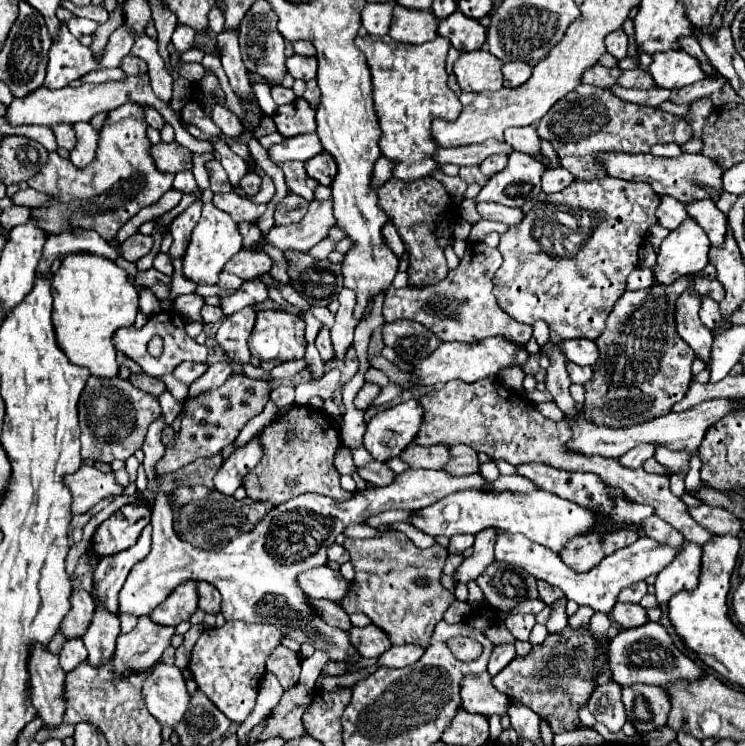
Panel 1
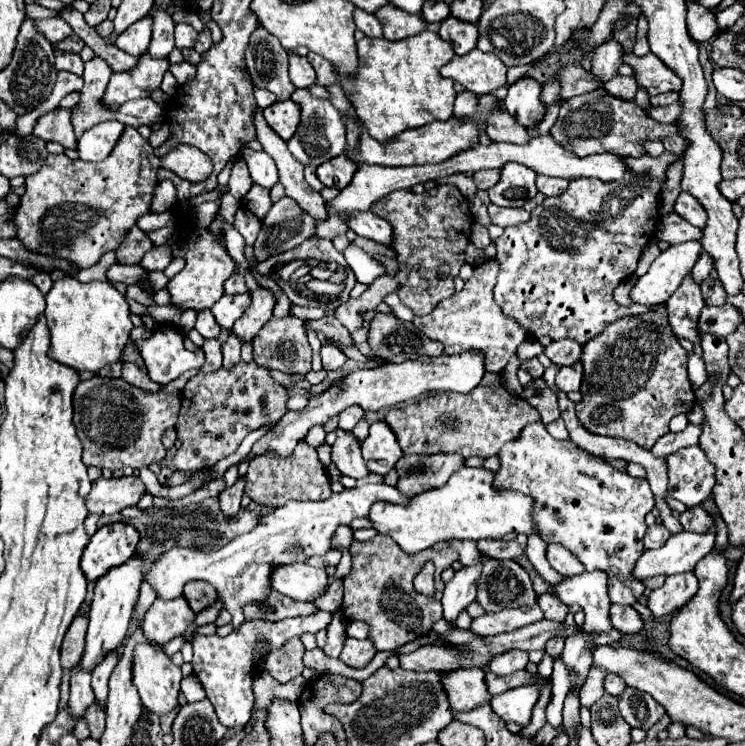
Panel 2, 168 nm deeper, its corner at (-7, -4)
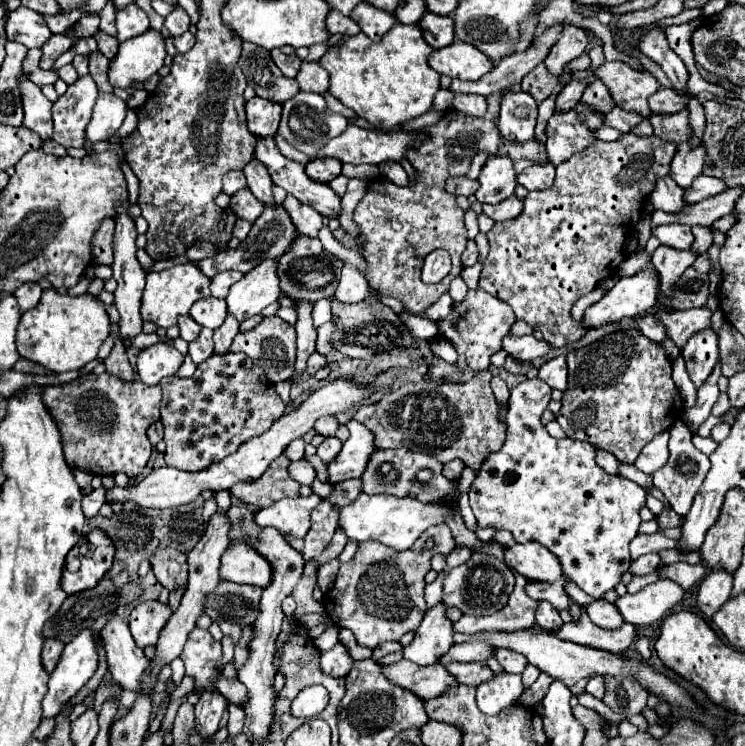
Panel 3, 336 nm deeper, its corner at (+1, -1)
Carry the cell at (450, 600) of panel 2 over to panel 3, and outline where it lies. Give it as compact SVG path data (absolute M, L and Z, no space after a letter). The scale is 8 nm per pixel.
M438 602L426 612L420 628L416 630L416 638L404 648L406 660L412 660L420 666L436 664L436 660L454 644L452 622L446 616L446 610L448 606Z

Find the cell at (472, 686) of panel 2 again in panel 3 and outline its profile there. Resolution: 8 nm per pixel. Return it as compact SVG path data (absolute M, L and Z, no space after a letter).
M400 660L390 666L382 666L386 678L416 696L428 700L428 698L438 698L444 694L444 690L450 690L452 686L458 686L456 678L448 674L448 670L440 664L436 666L416 666L414 662Z

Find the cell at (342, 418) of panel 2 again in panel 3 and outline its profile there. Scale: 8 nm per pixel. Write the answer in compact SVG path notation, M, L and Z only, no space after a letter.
M322 416L318 422L316 422L316 432L320 432L322 436L334 436L336 430L338 430L338 420L336 416Z

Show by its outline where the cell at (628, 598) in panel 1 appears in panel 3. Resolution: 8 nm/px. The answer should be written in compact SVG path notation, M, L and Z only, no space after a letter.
M538 378L526 380L510 392L504 446L496 454L490 454L478 470L468 490L470 506L480 528L502 528L512 532L520 544L536 540L550 548L558 556L564 576L572 578L586 594L598 600L608 590L614 590L622 582L622 574L630 568L628 544L638 534L638 510L646 504L646 492L620 474L606 474L600 470L594 458L596 448L590 442L576 442L572 438L558 440L546 432L540 416L542 408L546 408L552 398L550 392L552 388Z

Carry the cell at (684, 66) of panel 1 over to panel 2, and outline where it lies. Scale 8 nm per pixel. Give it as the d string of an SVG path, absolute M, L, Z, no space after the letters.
M624 53L622 63L632 67L632 77L636 79L638 87L644 87L648 91L648 97L680 89L680 79L674 73L668 73L668 69L664 69L664 63L652 53L648 53L646 57Z

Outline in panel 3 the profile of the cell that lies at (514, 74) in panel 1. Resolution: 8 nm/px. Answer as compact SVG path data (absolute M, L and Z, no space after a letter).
M524 90L504 94L498 114L498 130L504 140L530 140L534 136L538 102Z

